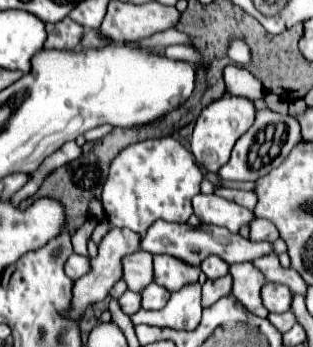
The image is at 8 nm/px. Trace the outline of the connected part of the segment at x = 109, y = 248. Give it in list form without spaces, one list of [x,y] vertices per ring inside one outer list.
[[[117,227],[109,229],[109,233],[99,243],[99,255],[95,259],[91,259],[91,271],[89,271],[89,275],[85,275],[85,277],[81,277],[81,279],[75,281],[73,317],[81,317],[83,311],[85,311],[85,307],[89,303],[103,301],[109,295],[111,287],[123,277],[123,257],[139,251],[139,245],[141,245],[141,235],[139,233],[133,233],[129,229],[117,229]]]

